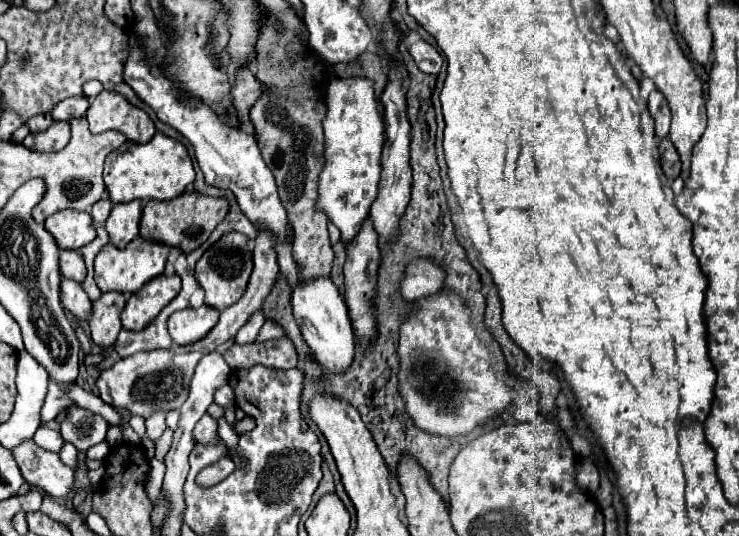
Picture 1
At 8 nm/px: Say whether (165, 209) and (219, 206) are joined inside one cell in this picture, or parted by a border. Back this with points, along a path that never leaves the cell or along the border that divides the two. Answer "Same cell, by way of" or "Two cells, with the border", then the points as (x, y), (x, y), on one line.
Same cell, by way of (196, 214)

